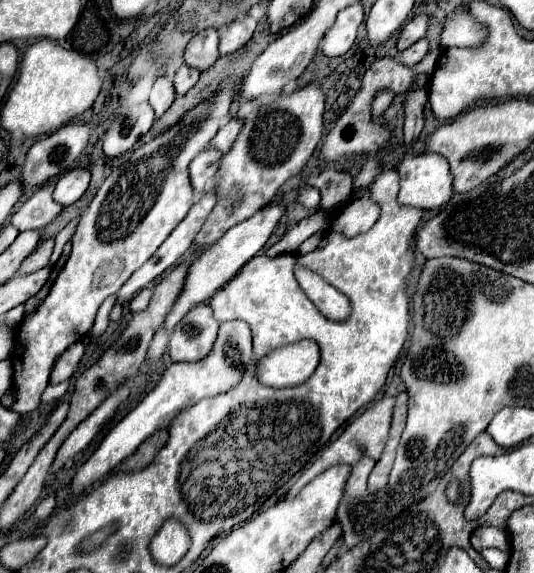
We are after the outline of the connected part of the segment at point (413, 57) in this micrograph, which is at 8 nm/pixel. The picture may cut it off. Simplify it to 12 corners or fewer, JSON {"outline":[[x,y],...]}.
{"outline":[[421,38],[397,60],[415,66],[429,50],[429,40]]}

